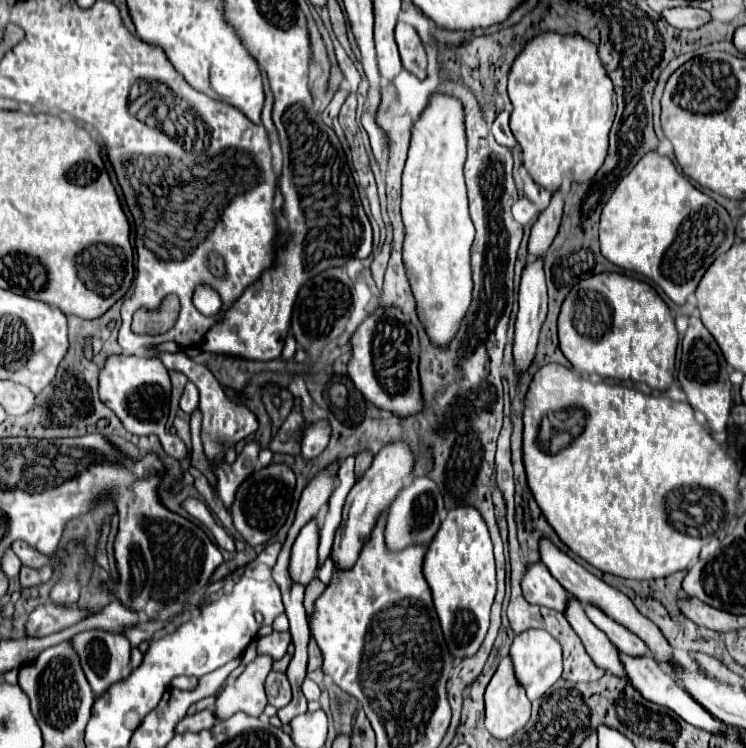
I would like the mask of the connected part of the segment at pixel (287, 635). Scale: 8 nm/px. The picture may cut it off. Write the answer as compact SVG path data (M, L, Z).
M273 632L269 636L263 636L259 638L259 654L261 652L269 652L275 660L283 658L285 652L287 652L287 646L291 644L291 632Z

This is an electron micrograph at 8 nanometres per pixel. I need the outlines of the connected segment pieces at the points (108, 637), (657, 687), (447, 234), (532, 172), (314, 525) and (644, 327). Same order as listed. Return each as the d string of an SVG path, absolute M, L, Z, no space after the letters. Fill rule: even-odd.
M89 630L89 632L81 632L81 634L73 636L71 644L73 644L75 652L79 654L83 672L85 672L85 676L87 676L87 680L93 686L93 692L97 696L105 694L113 684L125 680L131 674L131 666L129 666L131 644L123 634L109 634L109 632L103 632L103 630Z
M619 652L619 660L621 660L631 684L643 694L645 700L661 704L661 706L677 712L683 720L687 720L689 724L703 728L707 732L727 732L729 730L729 728L723 728L723 724L719 724L719 720L711 720L711 716L707 716L707 712L703 712L703 708L699 708L699 704L695 704L695 700L691 700L687 696L687 692L683 692L683 688L679 688L679 684L675 684L675 680L671 680L671 676L667 676L667 670L661 668L661 664L653 658L651 652L643 654L643 656L629 656L625 652Z
M433 92L429 96L429 104L423 108L417 122L411 126L409 158L403 170L401 214L405 224L403 260L413 296L417 300L417 312L431 342L439 346L447 346L451 342L455 328L459 328L459 320L463 320L471 304L471 240L475 236L475 228L467 210L467 190L463 178L465 160L467 136L463 122L463 102L455 96Z
M555 32L537 36L511 66L509 98L513 104L511 130L523 150L523 166L535 184L553 194L565 178L581 184L597 174L607 156L607 140L615 116L615 90L593 44L579 40L579 36L559 36Z
M311 518L299 532L293 552L291 552L291 578L303 586L309 584L309 580L315 576L319 558L317 558L317 548L319 548L319 520Z
M617 272L597 274L579 282L569 292L559 314L559 346L567 360L573 364L575 370L599 374L604 379L645 382L655 390L667 390L673 382L677 344L679 334L675 330L673 316L657 290L651 288L647 282L635 278L631 280L629 276Z

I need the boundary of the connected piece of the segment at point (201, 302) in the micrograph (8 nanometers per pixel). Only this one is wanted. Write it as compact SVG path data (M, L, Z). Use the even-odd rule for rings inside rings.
M199 286L195 290L195 296L193 296L193 302L195 302L195 308L203 316L217 316L221 310L223 310L221 297L213 288L207 288L207 286Z

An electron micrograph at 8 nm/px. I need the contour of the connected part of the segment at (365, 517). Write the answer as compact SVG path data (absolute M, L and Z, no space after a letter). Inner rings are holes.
M395 440L391 444L385 444L375 454L371 468L355 482L355 486L351 488L351 492L347 496L347 502L343 508L343 520L335 534L333 552L331 552L337 568L351 568L351 564L357 560L363 542L367 540L371 528L375 526L375 520L395 500L395 496L401 492L401 488L407 484L407 480L411 478L413 466L415 466L415 454L411 452L411 446L405 440Z

